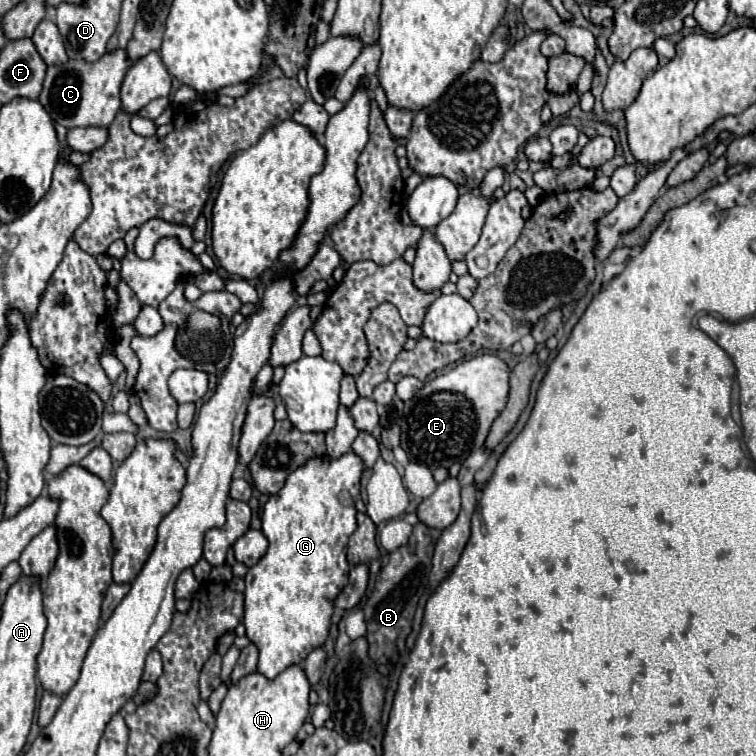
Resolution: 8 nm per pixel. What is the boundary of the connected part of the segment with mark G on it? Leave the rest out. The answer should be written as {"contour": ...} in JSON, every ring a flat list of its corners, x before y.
{"contour":[[348,451,344,453,342,457,338,459,332,459,328,455,322,455,322,457,312,457,308,459,302,467,298,467,296,471,292,471,288,477,286,477,286,483,284,487,276,493,276,495,270,495,266,505,264,505,264,513,262,513,262,533,266,535,268,539,268,551,266,555,254,565,248,569,244,581,246,581,246,591,244,591,244,625,246,625,246,635,252,643,258,645,258,651,260,651,260,661,258,661,258,671,262,675,266,675,268,679,274,679,280,671,284,671,286,667,294,665,294,663,304,663,306,655,314,649,314,647,320,647,326,637,328,637,328,629,330,629,330,617,332,617,332,611,334,611,334,597,342,591,342,587,348,584,348,561,346,558,346,552,348,547,348,539,352,535,352,531,356,529,356,507,354,507,354,501,356,497,360,495,360,477,362,477,362,469,364,469,364,463,362,459,354,453,354,451]]}

